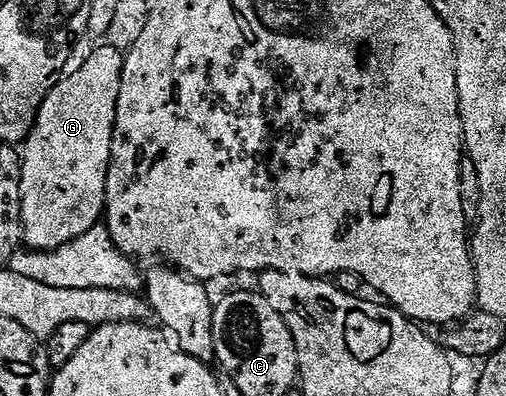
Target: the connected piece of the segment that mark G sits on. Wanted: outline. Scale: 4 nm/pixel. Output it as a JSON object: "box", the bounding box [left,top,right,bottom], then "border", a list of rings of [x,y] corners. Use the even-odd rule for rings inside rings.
{"box":[22,47,124,252],"border":[[[100,47],[73,75],[65,74],[46,97],[36,124],[22,147],[22,221],[24,243],[33,252],[52,251],[97,226],[104,215],[108,166],[112,160],[112,134],[124,55],[116,47]]]}

